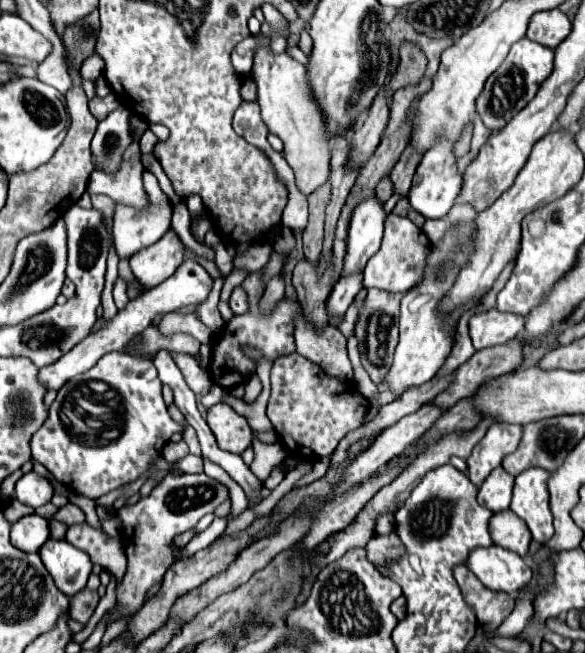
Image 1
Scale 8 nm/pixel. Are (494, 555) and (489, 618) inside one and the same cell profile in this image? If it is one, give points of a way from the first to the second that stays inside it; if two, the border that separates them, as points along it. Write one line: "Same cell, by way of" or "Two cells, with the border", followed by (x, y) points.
Two cells, with the border (466, 564), (469, 570), (487, 588), (516, 595)

